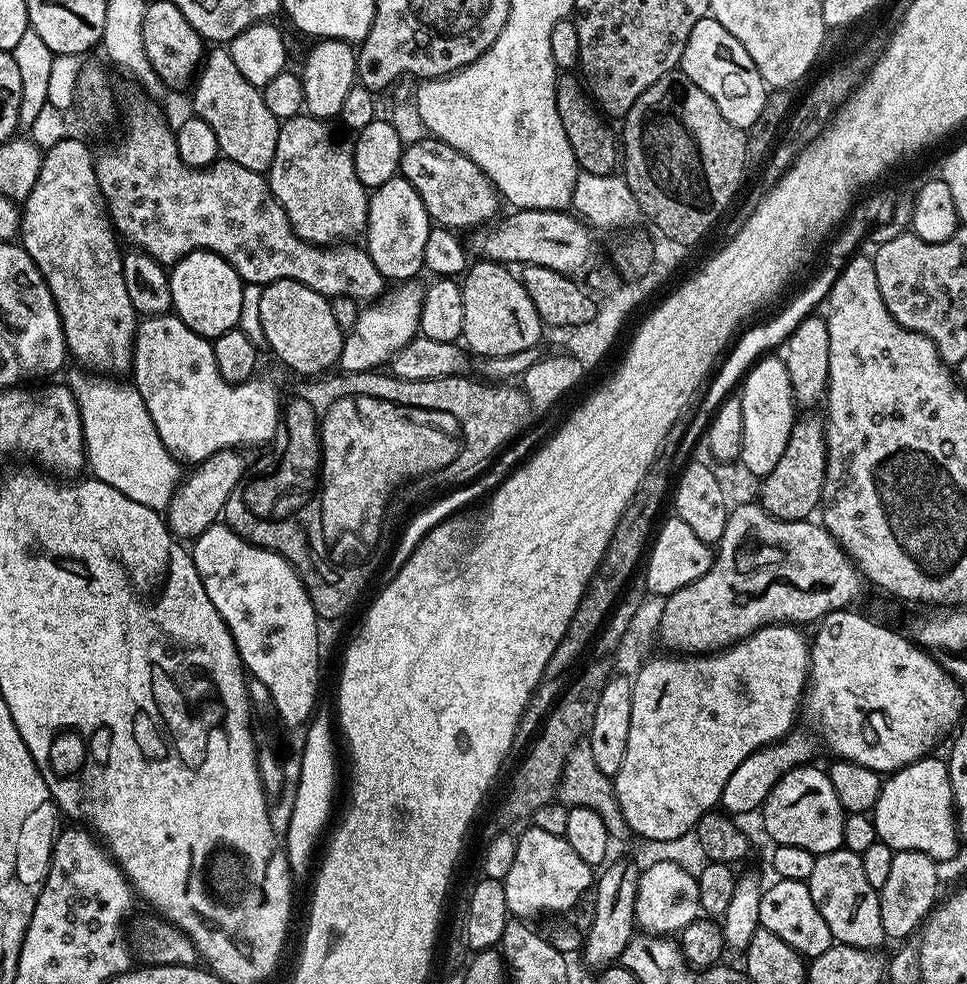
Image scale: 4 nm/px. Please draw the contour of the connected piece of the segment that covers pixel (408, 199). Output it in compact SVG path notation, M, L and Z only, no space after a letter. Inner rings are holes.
M395 175L390 182L382 182L368 197L368 226L366 247L374 266L388 282L412 282L424 268L426 238L430 227L430 217L418 190L406 182L402 175Z

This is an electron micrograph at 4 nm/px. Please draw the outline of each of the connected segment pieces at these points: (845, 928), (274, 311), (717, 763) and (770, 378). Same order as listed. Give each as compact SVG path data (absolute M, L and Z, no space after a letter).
M846 847L819 853L806 883L810 898L814 898L818 914L822 914L826 926L830 926L835 943L873 950L879 949L880 943L885 943L880 917L880 893L874 886L870 886L866 870L862 870L861 853L851 852Z
M276 280L263 285L263 290L262 302L258 302L258 306L262 313L264 344L272 347L273 354L286 367L301 372L307 378L316 378L335 369L346 332L334 318L331 299L293 280Z
M767 624L752 636L747 636L739 644L733 644L715 654L700 654L695 658L676 658L667 660L660 656L657 660L645 659L632 680L632 709L630 710L630 738L626 738L626 758L622 758L622 766L614 777L618 806L622 815L629 823L632 832L643 840L668 840L678 838L693 831L699 820L707 812L713 811L719 805L720 795L730 782L730 774L750 758L759 748L776 743L784 739L793 731L795 720L802 708L804 693L808 687L808 658L810 655L810 640L803 636L799 627L791 624Z
M765 355L748 369L738 392L742 402L742 450L739 463L744 464L757 478L770 474L770 470L778 466L778 458L782 458L786 442L790 439L790 430L798 419L790 374L783 359L774 355Z

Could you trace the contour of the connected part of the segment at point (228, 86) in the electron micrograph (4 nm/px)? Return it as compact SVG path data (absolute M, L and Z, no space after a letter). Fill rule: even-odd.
M227 47L213 48L216 49L205 55L195 77L191 111L198 114L210 130L214 130L223 159L238 162L238 166L246 166L246 170L267 173L274 162L274 150L278 150L281 121L270 114L260 89L242 78L242 70L234 66L234 58Z

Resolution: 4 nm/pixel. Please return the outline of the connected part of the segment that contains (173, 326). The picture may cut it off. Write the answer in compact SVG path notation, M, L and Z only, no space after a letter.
M175 314L167 316L145 316L136 325L136 342L132 346L132 367L130 369L131 379L134 381L138 394L142 394L142 402L146 402L146 410L150 410L150 418L154 418L154 426L158 438L162 438L162 442L166 446L166 450L177 461L192 460L191 462L199 462L210 458L210 454L221 452L227 448L236 448L244 446L240 444L264 444L272 435L275 434L276 428L282 424L282 400L280 404L280 392L268 380L260 380L261 378L253 378L247 380L245 384L228 384L226 378L222 378L222 374L218 370L218 362L214 362L214 350L212 349L212 340L207 336L200 336L194 330L190 330L186 326L186 322L182 322L180 317Z

